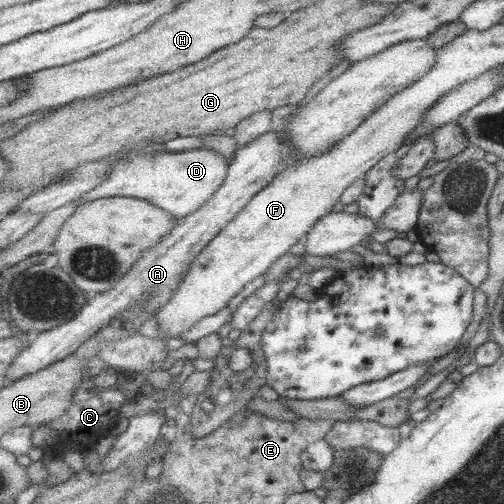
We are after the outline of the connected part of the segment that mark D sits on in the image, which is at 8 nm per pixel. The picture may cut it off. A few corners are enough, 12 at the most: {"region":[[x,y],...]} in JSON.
{"region":[[205,146],[145,153],[77,200],[140,198],[179,220],[229,176]]}

